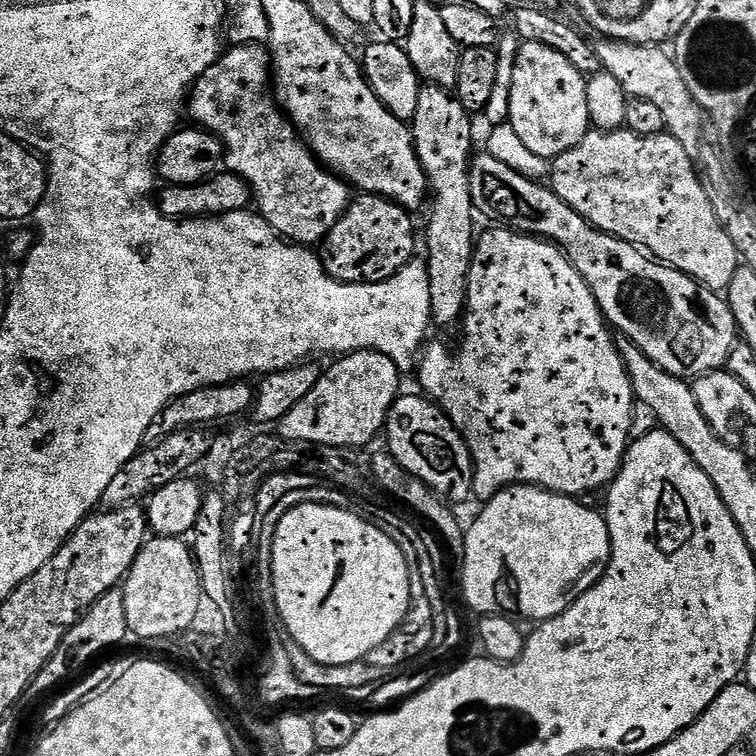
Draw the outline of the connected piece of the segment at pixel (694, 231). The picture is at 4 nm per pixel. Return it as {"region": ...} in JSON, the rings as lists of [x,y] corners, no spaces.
{"region":[[[589,130],[578,146],[574,146],[573,149],[567,150],[566,153],[551,161],[552,180],[550,179],[550,187],[552,191],[558,194],[558,198],[562,198],[562,202],[566,202],[566,206],[570,206],[578,214],[582,214],[582,218],[589,220],[598,230],[609,232],[610,235],[617,236],[619,240],[625,240],[628,244],[635,244],[641,250],[647,250],[660,263],[669,264],[670,267],[677,268],[679,272],[694,278],[704,287],[711,288],[713,292],[723,293],[730,286],[736,271],[742,267],[742,257],[734,246],[734,242],[730,242],[730,234],[726,234],[722,222],[718,222],[718,214],[714,214],[714,206],[710,206],[710,198],[706,198],[706,190],[704,189],[701,173],[698,171],[697,165],[696,168],[692,165],[692,160],[688,156],[691,155],[689,149],[685,148],[683,139],[677,138],[672,134],[643,136],[627,130],[614,132]]]}

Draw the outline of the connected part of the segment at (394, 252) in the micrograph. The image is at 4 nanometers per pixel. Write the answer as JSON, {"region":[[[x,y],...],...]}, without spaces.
{"region":[[[363,193],[360,197],[360,202],[353,201],[347,211],[344,212],[342,218],[335,223],[327,234],[326,239],[321,243],[319,257],[324,263],[324,269],[332,278],[342,284],[377,284],[380,281],[386,281],[394,276],[402,268],[411,261],[416,252],[416,236],[418,240],[418,234],[414,232],[414,224],[410,218],[411,213],[401,207],[398,204],[393,203],[391,200],[385,199],[383,196],[375,196],[372,193]]]}

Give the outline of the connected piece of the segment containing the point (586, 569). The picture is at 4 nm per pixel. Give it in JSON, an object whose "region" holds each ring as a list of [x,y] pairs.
{"region":[[[509,484],[503,488],[498,494],[494,495],[481,507],[480,514],[475,518],[472,524],[468,524],[464,535],[464,550],[462,553],[461,569],[461,591],[462,598],[477,613],[477,615],[503,615],[515,614],[526,620],[536,620],[535,622],[543,622],[551,617],[560,616],[564,613],[574,601],[577,600],[588,589],[592,589],[597,582],[604,576],[605,570],[608,568],[609,558],[612,556],[612,547],[610,546],[610,536],[608,524],[604,520],[601,511],[597,512],[584,506],[579,499],[572,496],[562,495],[558,492],[546,491],[544,488],[535,487],[532,484]]]}

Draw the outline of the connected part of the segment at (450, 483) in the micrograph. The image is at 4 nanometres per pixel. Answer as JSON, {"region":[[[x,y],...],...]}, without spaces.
{"region":[[[423,394],[397,396],[392,409],[388,411],[387,436],[387,451],[392,453],[393,458],[405,470],[433,488],[441,500],[456,505],[462,503],[467,496],[473,495],[472,452],[437,401]]]}

